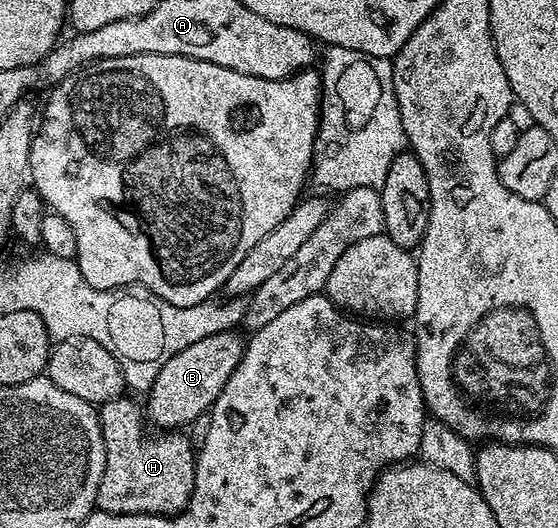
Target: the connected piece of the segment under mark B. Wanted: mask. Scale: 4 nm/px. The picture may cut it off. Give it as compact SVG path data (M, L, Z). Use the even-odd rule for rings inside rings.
M232 329L215 332L215 336L203 336L203 340L195 340L191 348L175 352L175 356L159 368L159 376L155 376L153 386L147 391L146 398L149 399L143 402L148 421L153 421L158 431L180 431L197 416L213 409L219 392L223 392L223 384L227 384L227 380L231 380L231 372L239 368L239 360L245 351L246 339L237 333Z

